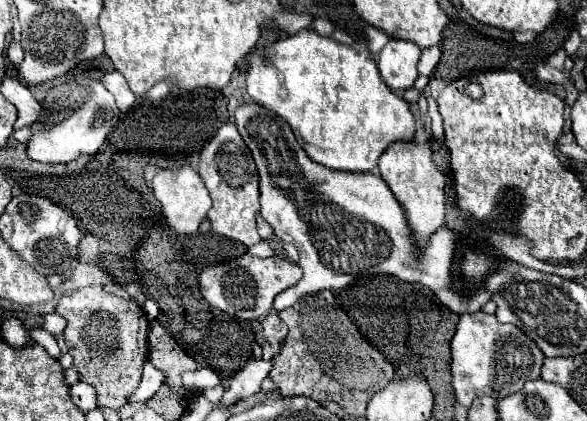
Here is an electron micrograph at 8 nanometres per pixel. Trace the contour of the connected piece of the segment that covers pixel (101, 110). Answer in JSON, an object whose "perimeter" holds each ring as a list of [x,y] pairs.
{"perimeter":[[[77,80],[77,82],[67,82],[61,86],[55,86],[53,90],[47,92],[45,102],[43,102],[43,112],[37,122],[33,122],[33,138],[27,144],[27,156],[31,160],[55,164],[55,162],[73,162],[83,154],[95,154],[99,148],[105,144],[109,132],[119,120],[119,108],[115,104],[113,94],[103,86],[101,80]]]}

